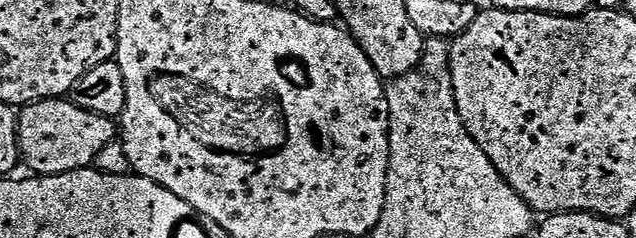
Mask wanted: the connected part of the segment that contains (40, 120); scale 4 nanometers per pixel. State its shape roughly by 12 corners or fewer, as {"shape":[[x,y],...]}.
{"shape":[[68,99],[19,110],[36,175],[87,169],[117,140],[111,117]]}

